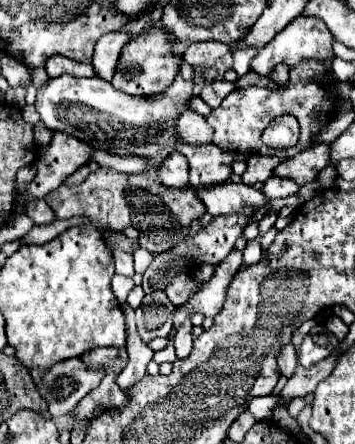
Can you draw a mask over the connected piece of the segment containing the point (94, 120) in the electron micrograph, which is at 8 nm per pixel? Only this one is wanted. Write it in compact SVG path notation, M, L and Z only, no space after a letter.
M183 62L179 74L165 92L149 96L149 104L143 104L143 98L127 96L125 92L115 90L112 84L101 78L73 78L59 76L51 78L45 86L37 90L35 108L41 114L45 126L53 132L67 132L81 142L87 142L93 148L123 154L123 156L165 156L167 142L175 134L177 120L189 108L195 86L195 68Z

